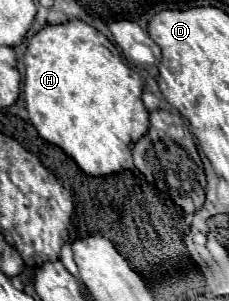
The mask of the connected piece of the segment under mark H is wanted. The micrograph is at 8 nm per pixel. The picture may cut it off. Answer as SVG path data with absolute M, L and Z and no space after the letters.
M82 20L48 24L28 40L24 66L26 110L44 140L60 146L90 176L106 176L132 168L132 146L148 128L148 110L140 100L142 78L130 70L116 46L102 32Z

